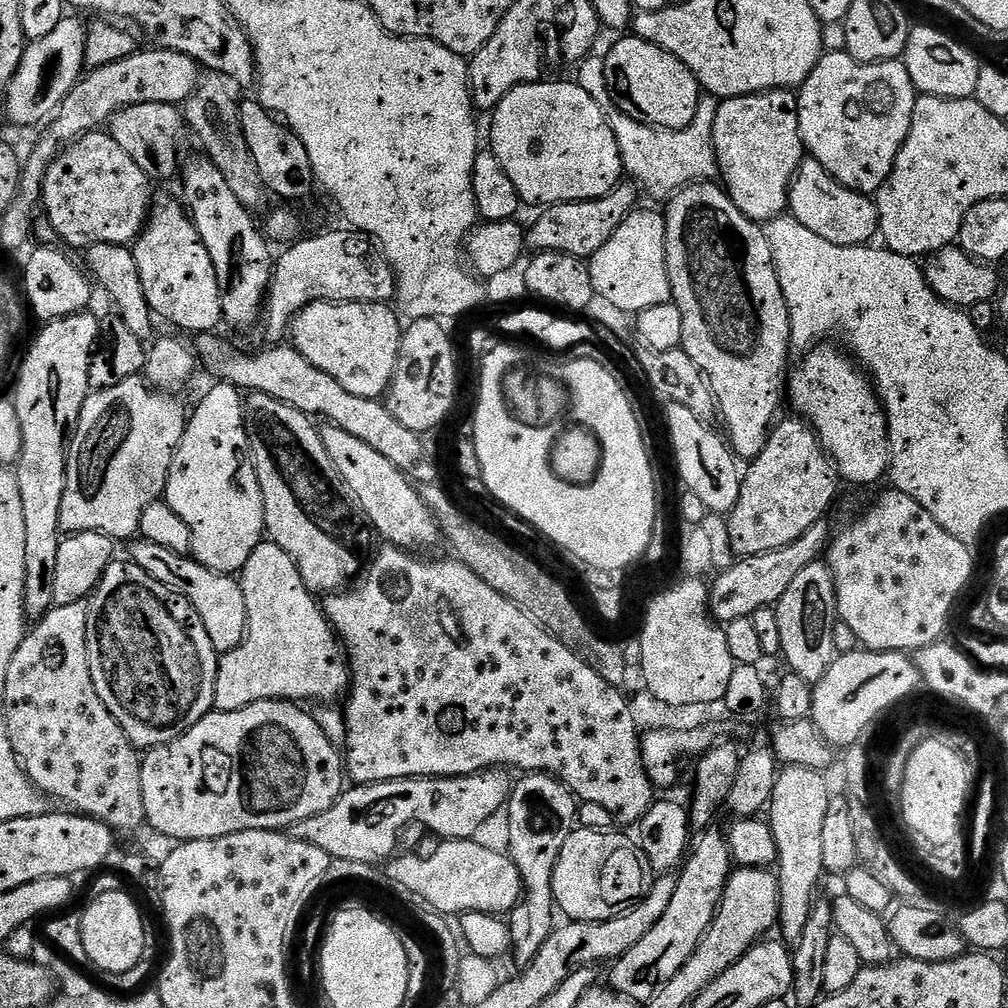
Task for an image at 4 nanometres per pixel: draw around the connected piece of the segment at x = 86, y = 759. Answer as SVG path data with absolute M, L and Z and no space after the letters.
M74 602L74 606L65 608L53 607L35 621L36 629L25 635L22 646L14 654L14 662L10 662L10 670L6 670L6 726L8 727L7 743L12 745L12 752L20 759L24 773L30 777L33 786L53 801L61 800L61 805L81 816L93 816L96 820L108 825L113 832L123 834L135 828L144 828L144 807L142 806L142 774L140 773L141 753L126 738L122 726L106 710L102 698L94 690L94 682L90 674L90 658L88 657L88 606L85 602Z

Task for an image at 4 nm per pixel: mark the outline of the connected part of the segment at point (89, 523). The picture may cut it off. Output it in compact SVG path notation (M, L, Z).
M140 376L126 378L126 382L118 382L118 386L89 391L68 445L66 490L62 494L60 511L61 533L101 532L113 542L131 541L139 533L146 506L163 497L170 462L188 424L189 413L186 408L184 412L176 399L175 395L153 388Z

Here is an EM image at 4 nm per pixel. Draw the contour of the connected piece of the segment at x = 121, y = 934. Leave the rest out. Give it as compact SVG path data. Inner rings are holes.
M104 892L88 909L83 909L82 946L88 955L88 964L100 972L128 972L140 964L148 932L144 929L144 916L140 908L124 892Z

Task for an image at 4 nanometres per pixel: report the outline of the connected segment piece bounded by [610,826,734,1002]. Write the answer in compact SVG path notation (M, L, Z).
M713 826L699 833L700 841L691 845L690 851L676 876L674 898L666 906L666 914L658 918L654 930L611 965L612 981L610 987L618 994L643 1002L654 998L659 988L664 988L682 966L696 953L710 922L716 916L726 882L734 871L732 851L727 835Z

